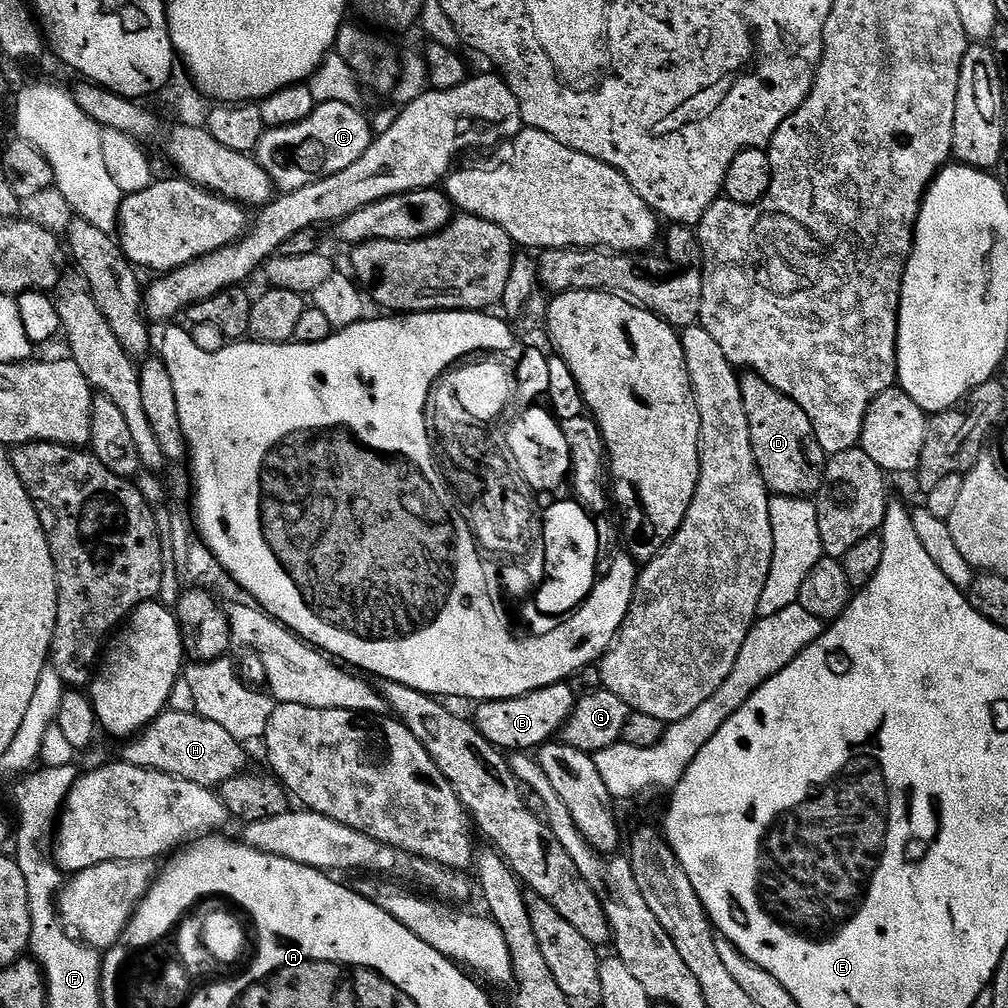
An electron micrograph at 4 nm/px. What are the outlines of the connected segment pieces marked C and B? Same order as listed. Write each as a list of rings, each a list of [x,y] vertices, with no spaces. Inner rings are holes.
[[[342,102],[317,104],[310,118],[302,118],[302,122],[294,126],[267,129],[258,142],[254,159],[270,174],[273,185],[281,193],[302,190],[302,186],[310,186],[310,182],[338,174],[338,170],[354,166],[373,142],[374,131],[360,110]]]
[[[571,683],[555,684],[527,692],[509,700],[485,700],[475,709],[474,723],[478,731],[495,748],[509,753],[539,749],[559,733],[574,710],[577,693]]]

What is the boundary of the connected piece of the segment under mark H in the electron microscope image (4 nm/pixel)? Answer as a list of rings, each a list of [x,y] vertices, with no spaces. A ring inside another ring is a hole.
[[[165,710],[123,746],[123,763],[177,776],[186,782],[198,782],[198,786],[213,790],[249,767],[248,756],[244,753],[245,745],[236,741],[225,728],[210,722],[209,718],[200,716],[196,711]]]

